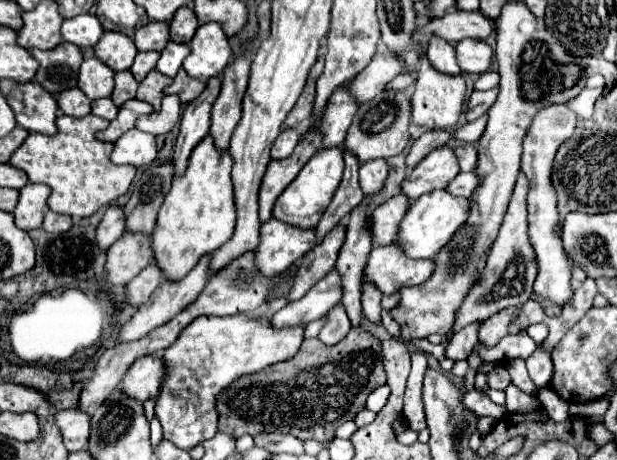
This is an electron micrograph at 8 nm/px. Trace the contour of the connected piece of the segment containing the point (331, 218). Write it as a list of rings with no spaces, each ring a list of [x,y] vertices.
[[[345,155],[345,171],[343,171],[343,179],[339,183],[339,189],[333,195],[331,205],[325,209],[319,225],[315,227],[315,237],[317,243],[323,241],[323,237],[343,219],[351,213],[351,209],[355,209],[361,201],[361,187],[359,187],[359,165],[357,159],[349,159],[349,155]]]

